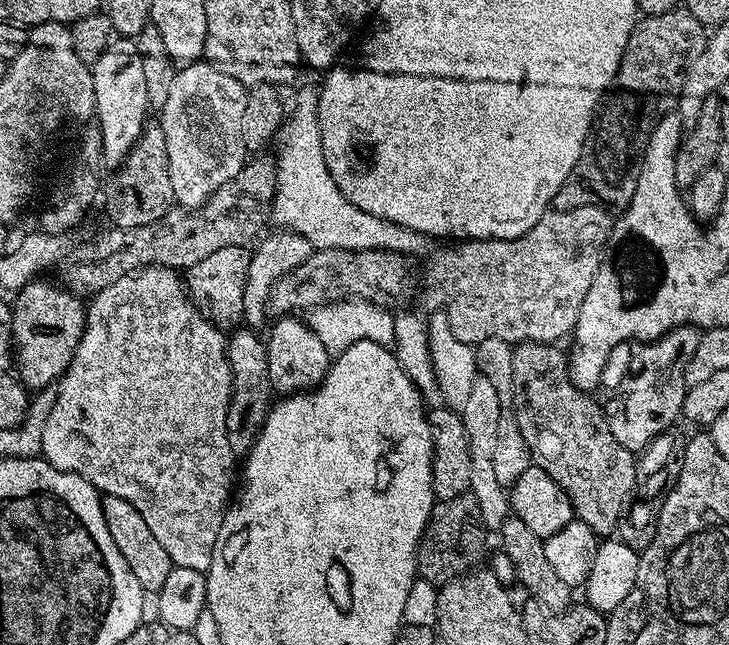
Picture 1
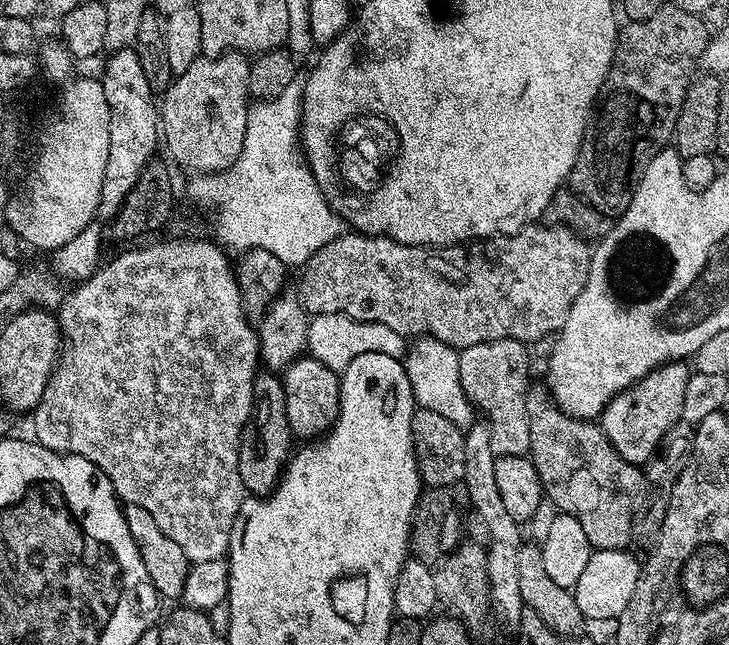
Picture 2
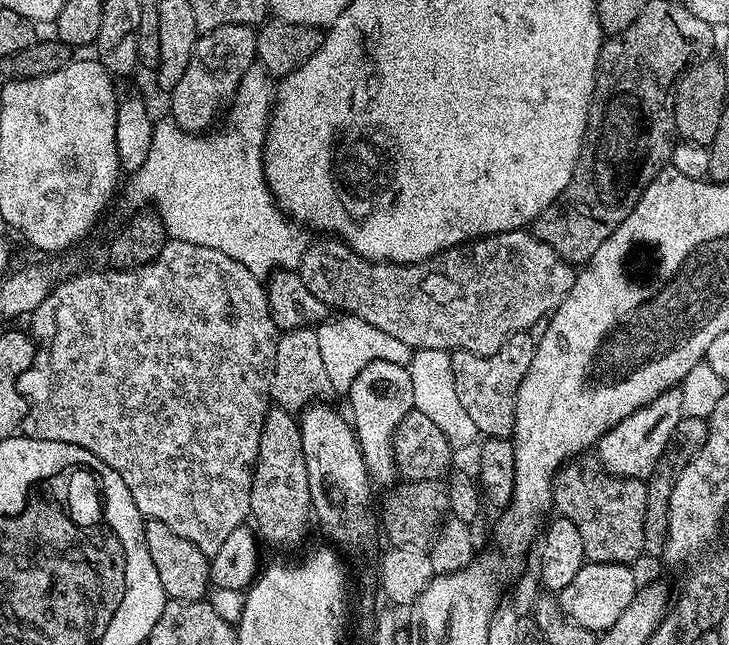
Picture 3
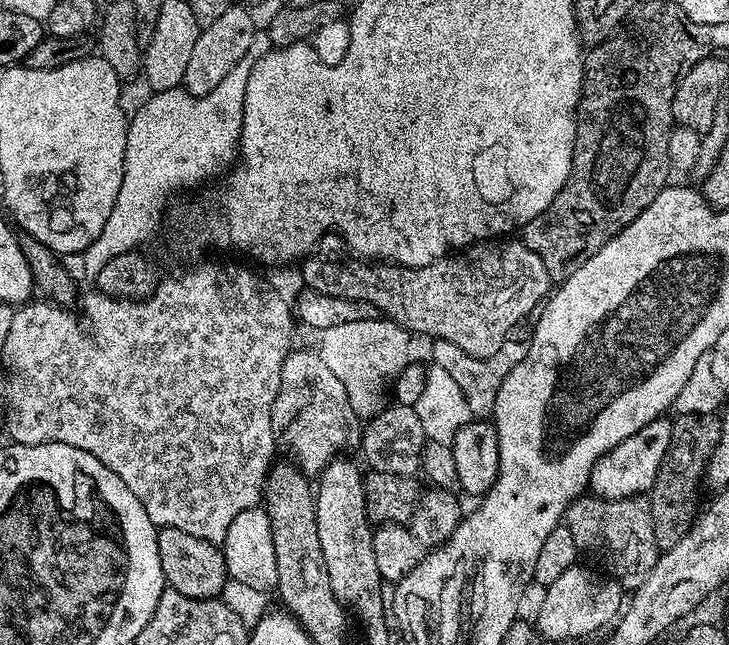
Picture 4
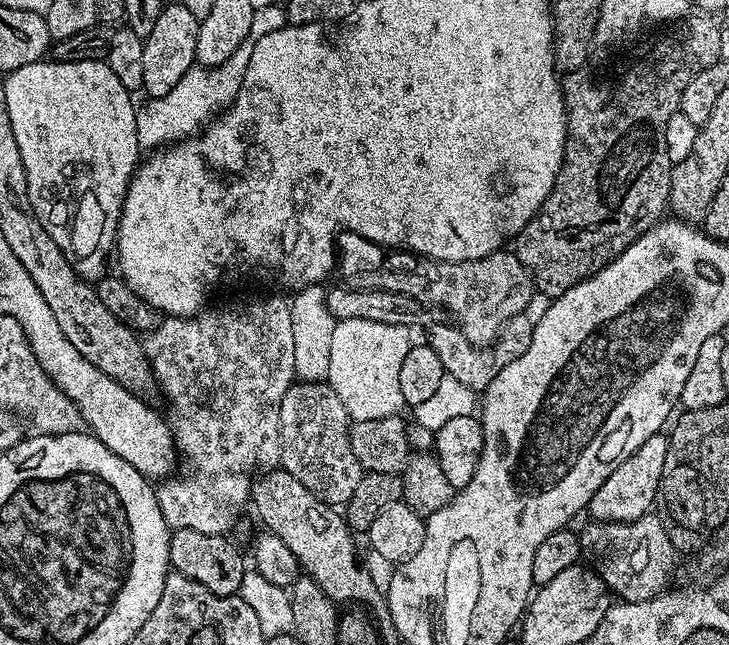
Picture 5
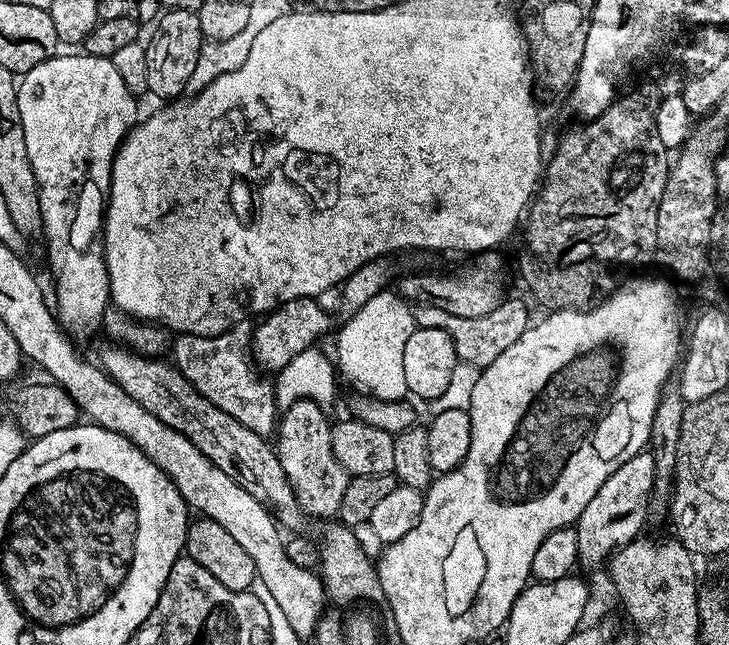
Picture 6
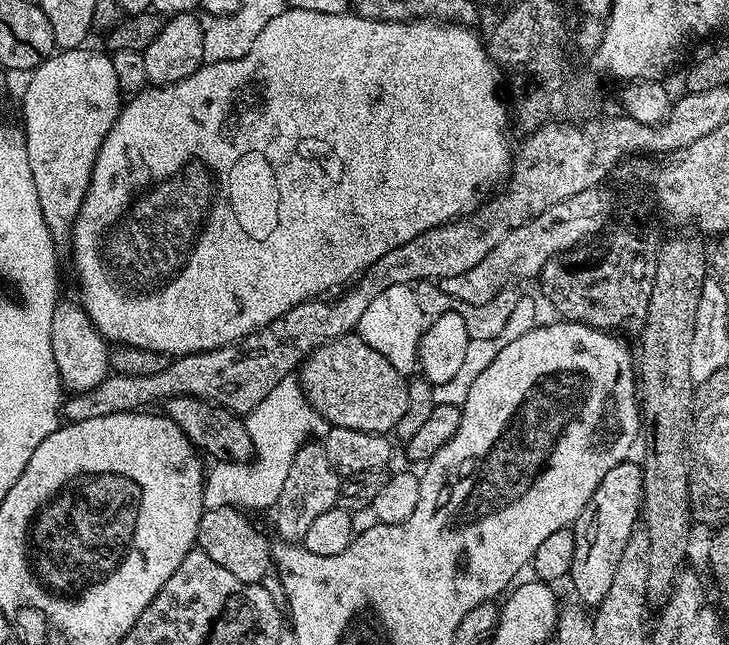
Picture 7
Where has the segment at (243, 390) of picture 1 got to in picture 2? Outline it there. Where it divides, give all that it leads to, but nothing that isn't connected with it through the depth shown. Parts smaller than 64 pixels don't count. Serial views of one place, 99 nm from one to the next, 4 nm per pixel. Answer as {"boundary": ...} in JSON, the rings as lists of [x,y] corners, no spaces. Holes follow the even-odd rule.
{"boundary":[[[272,370],[261,371],[253,390],[252,413],[248,425],[242,430],[238,446],[238,474],[244,483],[245,493],[266,496],[284,475],[284,465],[294,451],[294,437],[286,418],[286,398],[281,377]]]}

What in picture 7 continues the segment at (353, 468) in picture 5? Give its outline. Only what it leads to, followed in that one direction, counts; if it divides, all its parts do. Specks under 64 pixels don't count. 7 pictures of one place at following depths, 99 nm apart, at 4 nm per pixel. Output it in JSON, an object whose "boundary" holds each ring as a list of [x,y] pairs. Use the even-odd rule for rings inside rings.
{"boundary":[[[309,442],[301,446],[298,454],[294,454],[294,462],[290,462],[290,474],[286,474],[286,482],[282,482],[282,494],[278,494],[274,509],[276,532],[280,535],[277,537],[284,542],[303,541],[314,518],[337,507],[341,479],[340,473],[333,470],[323,443]]]}

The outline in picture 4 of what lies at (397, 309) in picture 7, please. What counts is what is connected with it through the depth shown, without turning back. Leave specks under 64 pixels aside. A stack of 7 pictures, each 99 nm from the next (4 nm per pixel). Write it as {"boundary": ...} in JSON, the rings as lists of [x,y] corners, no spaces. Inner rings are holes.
{"boundary":[[[387,318],[349,322],[346,326],[330,326],[330,330],[319,333],[320,357],[330,366],[330,371],[338,377],[338,382],[346,386],[346,398],[354,406],[357,416],[371,418],[380,411],[380,391],[384,383],[391,381],[402,367],[396,344],[406,337],[405,329]]]}

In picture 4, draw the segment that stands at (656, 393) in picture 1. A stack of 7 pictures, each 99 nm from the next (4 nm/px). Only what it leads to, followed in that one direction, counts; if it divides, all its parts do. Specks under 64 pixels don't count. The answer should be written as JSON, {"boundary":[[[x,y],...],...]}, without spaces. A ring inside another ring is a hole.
{"boundary":[[[668,418],[650,422],[642,426],[638,434],[630,434],[626,442],[620,442],[618,446],[614,446],[614,450],[598,458],[592,471],[591,491],[607,500],[621,500],[651,493],[660,473],[660,467],[669,459],[672,450],[672,425],[673,421]]]}

